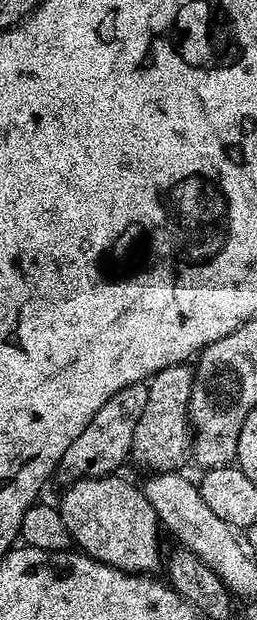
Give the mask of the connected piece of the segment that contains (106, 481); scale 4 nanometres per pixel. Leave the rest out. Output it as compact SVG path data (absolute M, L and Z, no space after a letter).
M119 477L74 479L57 499L61 520L69 528L72 543L82 553L127 574L154 575L161 566L159 517L142 489Z

